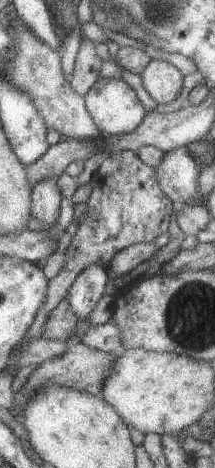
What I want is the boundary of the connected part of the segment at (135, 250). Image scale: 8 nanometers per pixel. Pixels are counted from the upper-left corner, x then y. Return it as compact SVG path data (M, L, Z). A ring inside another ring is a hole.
M154 242L134 244L122 249L112 257L111 263L106 266L109 279L128 275L140 263L154 257L158 250Z

